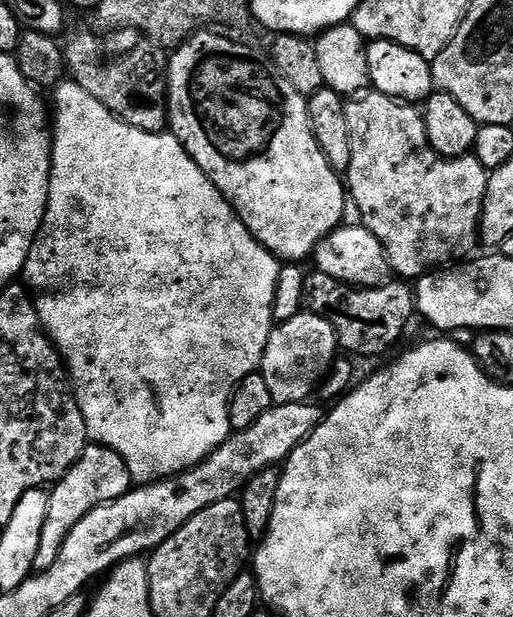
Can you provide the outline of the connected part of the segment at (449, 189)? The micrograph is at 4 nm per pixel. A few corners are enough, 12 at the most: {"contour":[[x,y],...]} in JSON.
{"contour":[[346,100],[348,196],[406,282],[469,257],[488,169]]}

